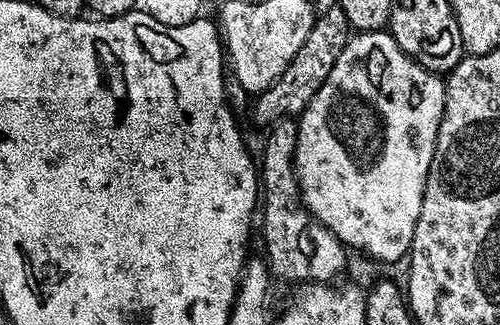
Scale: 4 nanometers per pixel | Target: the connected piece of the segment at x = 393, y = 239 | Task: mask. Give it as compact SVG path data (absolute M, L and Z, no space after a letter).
M356 32L342 50L338 62L334 62L334 70L330 70L330 78L322 82L318 94L310 98L306 110L298 117L298 142L296 143L296 180L300 184L300 198L304 207L311 212L320 224L334 233L349 249L357 248L376 260L385 260L392 264L395 260L403 261L409 255L412 239L414 238L414 226L418 226L418 214L422 210L424 201L424 187L430 170L430 162L434 158L436 139L440 123L444 117L444 86L445 81L437 73L428 72L417 60L411 60L398 46L398 42L392 33L383 32Z

